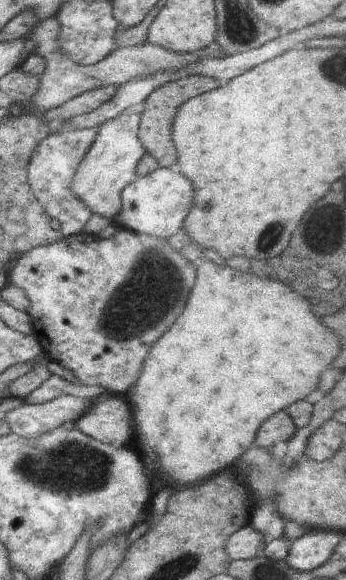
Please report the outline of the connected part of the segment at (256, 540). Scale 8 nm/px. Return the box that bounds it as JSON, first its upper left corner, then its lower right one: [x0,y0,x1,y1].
[225,523,265,560]

